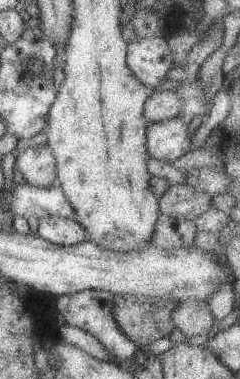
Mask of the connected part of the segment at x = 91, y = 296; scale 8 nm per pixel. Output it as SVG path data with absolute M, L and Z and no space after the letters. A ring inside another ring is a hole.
M83 290L55 299L55 309L63 321L81 331L88 332L118 362L126 362L134 356L137 348L120 332L112 316L113 295L101 290Z

